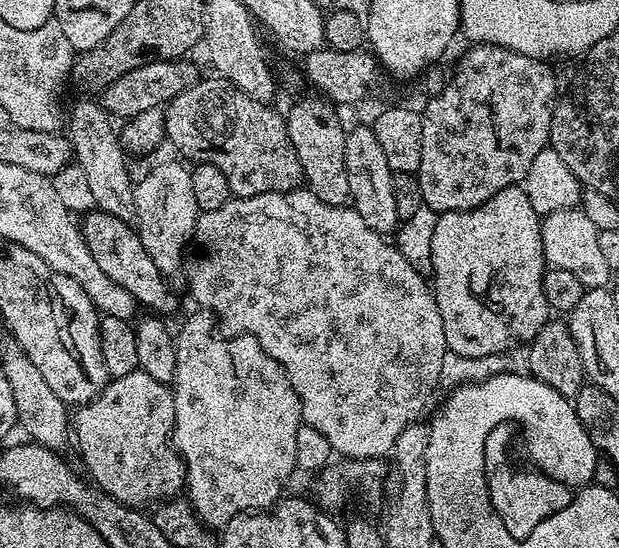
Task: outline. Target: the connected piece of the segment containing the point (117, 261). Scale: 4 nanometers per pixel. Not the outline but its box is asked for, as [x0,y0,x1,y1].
[82,210,176,316]

